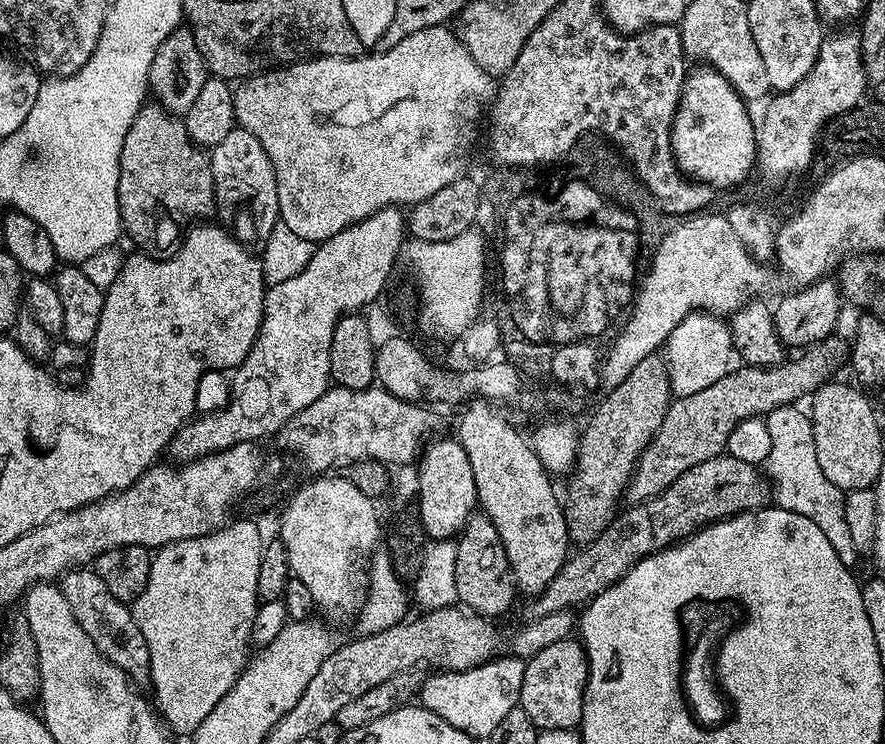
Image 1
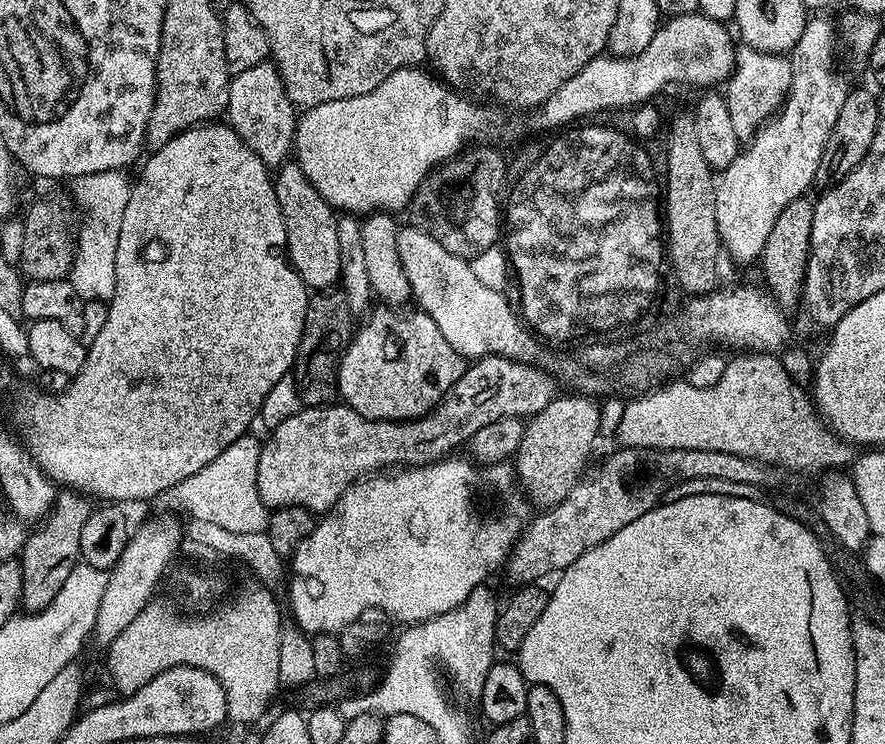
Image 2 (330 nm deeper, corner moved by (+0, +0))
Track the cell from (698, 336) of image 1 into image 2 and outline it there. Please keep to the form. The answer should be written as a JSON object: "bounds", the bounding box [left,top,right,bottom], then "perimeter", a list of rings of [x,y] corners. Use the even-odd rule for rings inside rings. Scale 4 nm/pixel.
{"bounds":[716,14,850,261],"perimeter":[[[824,14],[808,19],[802,38],[798,38],[790,53],[792,81],[784,105],[772,119],[760,125],[756,135],[719,177],[716,186],[718,234],[723,251],[736,260],[759,261],[778,214],[782,214],[790,202],[801,199],[807,193],[804,191],[816,183],[822,150],[850,90],[850,84],[836,69],[836,44],[838,48],[838,28],[833,21],[831,24]]]}

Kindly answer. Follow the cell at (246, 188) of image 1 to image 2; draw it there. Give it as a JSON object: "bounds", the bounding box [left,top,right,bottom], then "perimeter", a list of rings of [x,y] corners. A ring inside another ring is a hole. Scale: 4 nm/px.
{"bounds":[226,62,297,170],"perimeter":[[[265,62],[258,66],[250,66],[250,70],[242,70],[231,77],[228,85],[226,123],[229,128],[235,130],[238,138],[242,138],[242,142],[246,142],[246,146],[250,146],[250,150],[254,150],[254,154],[258,154],[258,158],[262,158],[262,162],[267,164],[269,169],[275,170],[289,159],[294,148],[297,119],[297,105],[293,104],[286,94],[286,88],[275,64]]]}

